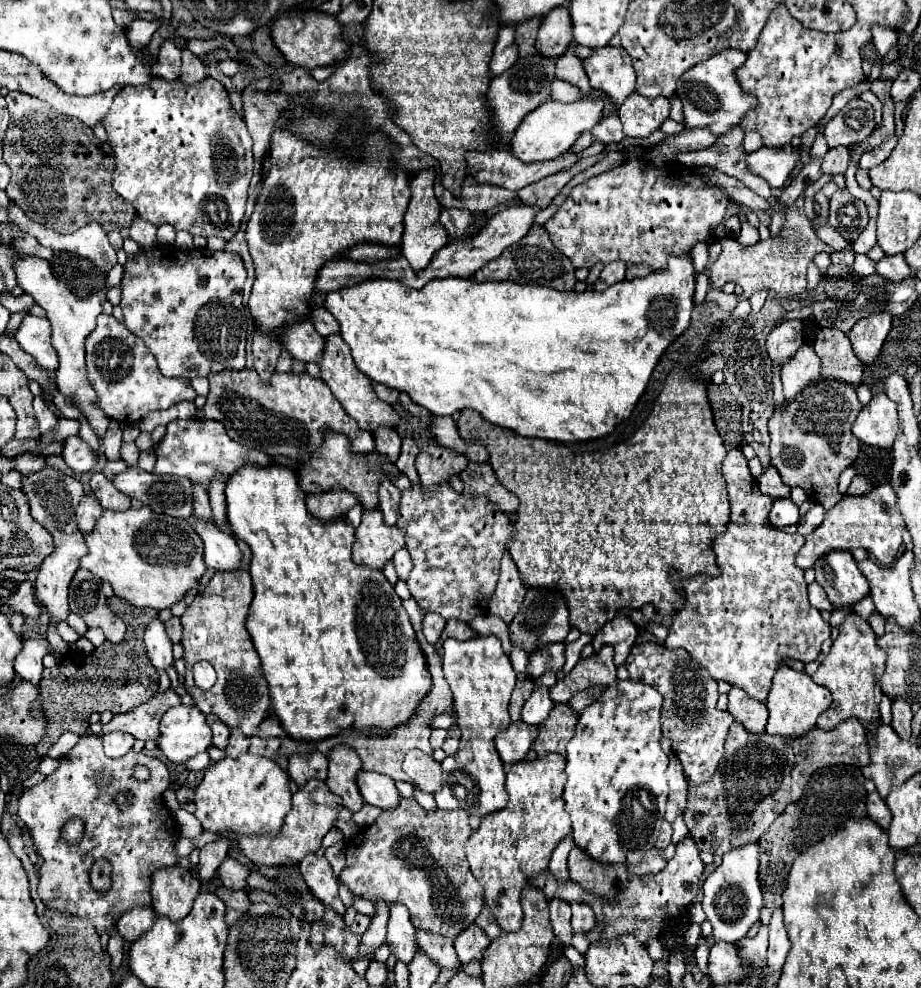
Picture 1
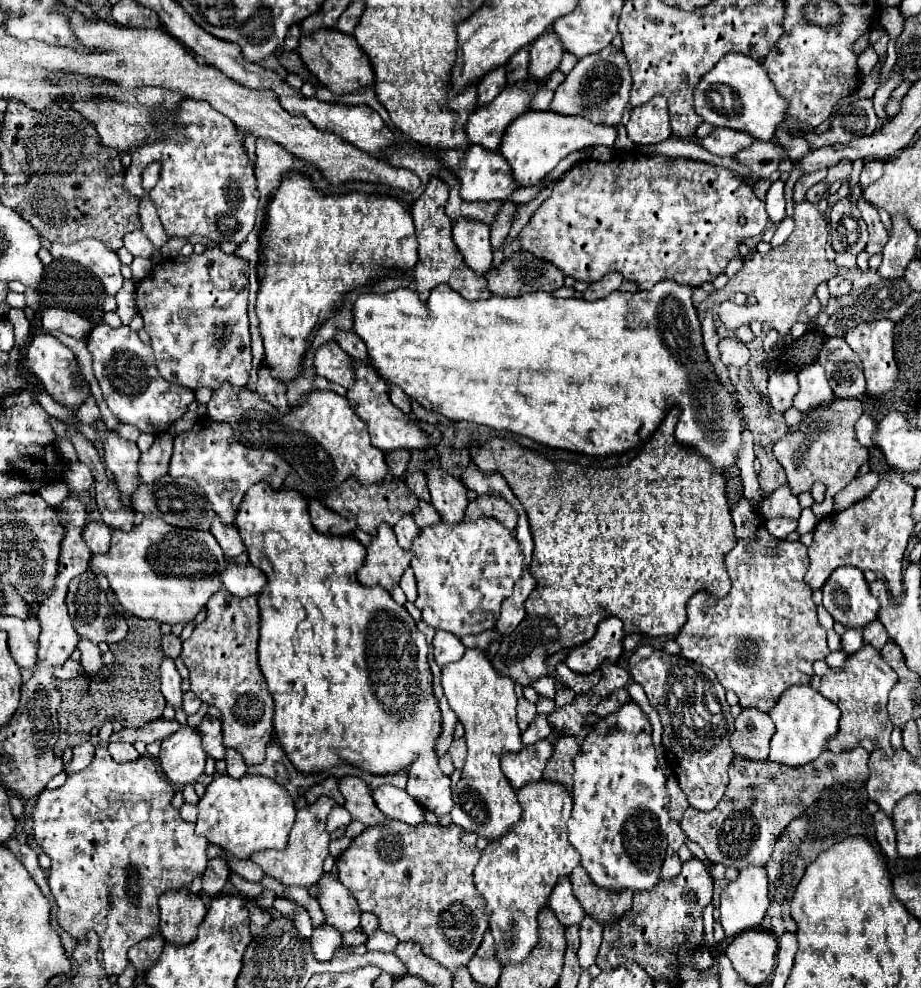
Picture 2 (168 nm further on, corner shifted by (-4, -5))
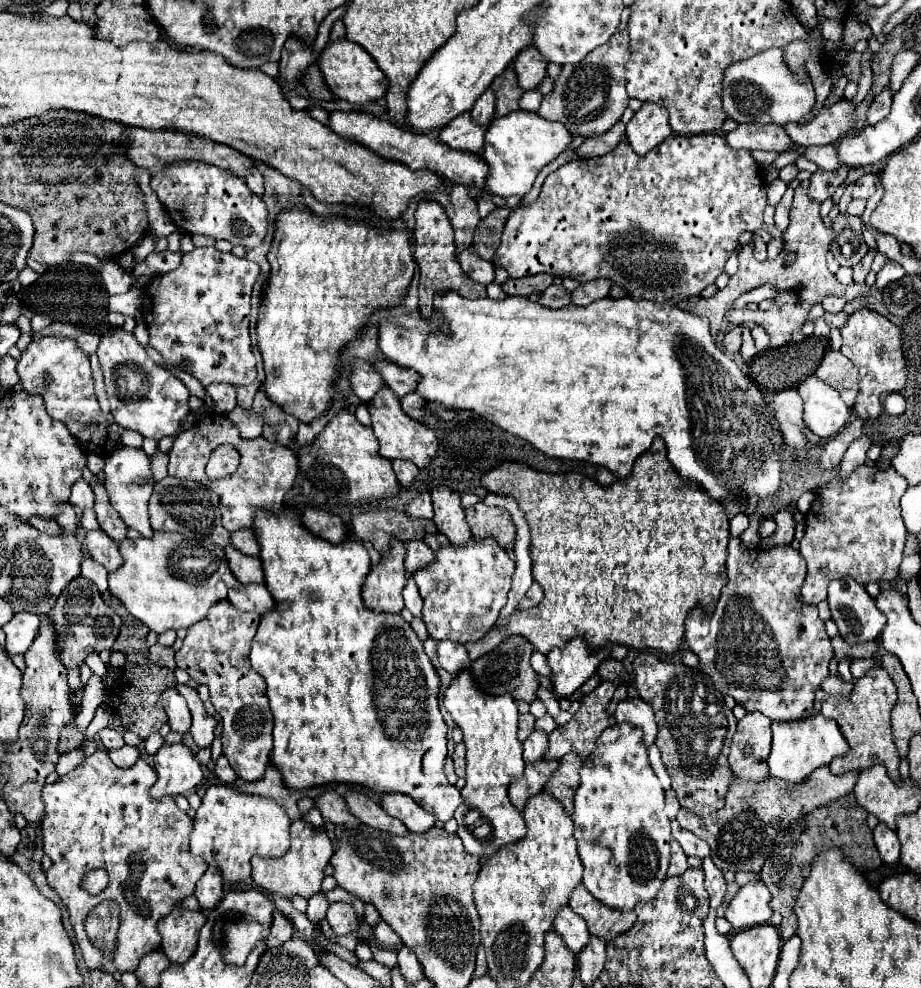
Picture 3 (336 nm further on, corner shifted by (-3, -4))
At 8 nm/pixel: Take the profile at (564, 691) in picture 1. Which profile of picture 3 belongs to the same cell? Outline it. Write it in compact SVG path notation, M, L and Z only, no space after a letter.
M598 686L594 692L582 696L582 698L580 698L580 710L572 716L572 720L570 720L568 724L564 724L564 726L558 726L558 728L548 736L548 752L546 752L544 758L548 758L548 760L550 760L550 758L552 758L552 760L560 760L564 754L576 752L580 758L586 760L586 758L592 754L594 742L600 738L602 730L614 724L614 720L606 714L606 708L608 708L608 704L610 704L610 700L612 700L614 688L616 688L616 686L612 686L612 688L610 688L610 686L604 686L604 688Z

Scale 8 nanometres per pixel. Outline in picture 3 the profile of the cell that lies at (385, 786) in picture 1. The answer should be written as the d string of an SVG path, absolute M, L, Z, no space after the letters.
M382 794L380 806L394 818L402 820L410 832L422 834L430 830L436 822L434 814L428 814L406 794Z

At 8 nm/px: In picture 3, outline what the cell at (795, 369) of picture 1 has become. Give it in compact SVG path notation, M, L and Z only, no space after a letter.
M808 376L798 386L798 392L804 400L804 422L820 438L830 438L850 422L850 408L844 404L840 394L824 384L818 376Z

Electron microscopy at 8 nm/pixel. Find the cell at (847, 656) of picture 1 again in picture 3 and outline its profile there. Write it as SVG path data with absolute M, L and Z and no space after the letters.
M880 664L870 668L862 678L854 682L854 690L846 696L842 694L826 694L826 700L822 702L822 714L826 718L834 718L840 726L840 732L844 734L850 750L848 756L840 756L832 760L830 770L834 774L842 774L848 770L866 770L874 764L884 764L888 770L888 776L898 782L898 762L900 756L896 752L896 746L892 742L890 734L890 710L896 704L896 686L892 684L892 678Z

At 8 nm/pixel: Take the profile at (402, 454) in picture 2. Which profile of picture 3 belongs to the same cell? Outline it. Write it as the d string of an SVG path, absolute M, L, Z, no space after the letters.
M394 460L392 464L394 464L394 474L402 486L410 486L414 482L414 478L418 476L418 468L410 460L408 462L406 460Z

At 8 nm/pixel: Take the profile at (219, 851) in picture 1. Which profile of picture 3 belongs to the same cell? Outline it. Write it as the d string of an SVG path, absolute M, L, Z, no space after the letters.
M208 866L204 876L196 884L194 896L198 898L200 908L204 908L204 910L212 910L220 902L220 898L224 896L224 882L222 882L218 868Z

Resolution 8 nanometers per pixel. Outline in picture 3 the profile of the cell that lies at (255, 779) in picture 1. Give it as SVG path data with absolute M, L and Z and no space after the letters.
M214 784L206 790L202 804L196 810L194 830L190 834L190 852L202 854L208 864L220 868L224 882L242 882L250 878L250 858L254 854L260 854L264 858L280 858L290 848L288 830L290 830L290 818L274 798L258 794L242 794L232 786Z

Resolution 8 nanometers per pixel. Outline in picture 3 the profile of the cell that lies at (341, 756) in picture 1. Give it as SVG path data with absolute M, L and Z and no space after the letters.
M346 792L346 804L350 808L350 812L362 822L362 824L368 824L376 830L384 830L384 832L392 832L392 834L406 834L408 828L398 820L398 818L392 818L390 814L386 814L382 810L380 804L376 804L374 800L370 800L368 796L360 794L360 792Z

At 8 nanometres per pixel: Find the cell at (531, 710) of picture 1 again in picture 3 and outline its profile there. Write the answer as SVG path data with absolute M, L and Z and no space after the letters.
M534 730L528 740L524 740L524 760L526 762L536 762L544 756L548 748L548 734L546 732L540 732L540 730Z

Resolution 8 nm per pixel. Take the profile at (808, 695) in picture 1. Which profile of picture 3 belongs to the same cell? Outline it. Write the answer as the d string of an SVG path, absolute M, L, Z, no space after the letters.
M812 714L804 720L792 722L772 722L772 752L768 758L770 774L782 778L786 782L798 784L810 776L818 766L830 764L834 756L842 756L848 752L848 744L838 730L836 720L826 720L822 714Z

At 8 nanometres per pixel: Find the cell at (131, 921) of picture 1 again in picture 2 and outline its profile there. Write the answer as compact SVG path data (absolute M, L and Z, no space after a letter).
M149 937L147 941L139 941L137 945L133 945L133 949L129 949L129 961L133 963L133 967L137 971L147 971L153 967L153 963L159 959L161 951L163 951L165 939L159 937Z

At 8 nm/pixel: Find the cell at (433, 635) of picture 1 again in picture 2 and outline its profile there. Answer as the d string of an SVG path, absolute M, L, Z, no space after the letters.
M441 631L435 633L433 649L435 649L433 655L439 667L445 667L447 663L457 661L465 653L465 647L457 637L453 637L451 633L441 633Z

